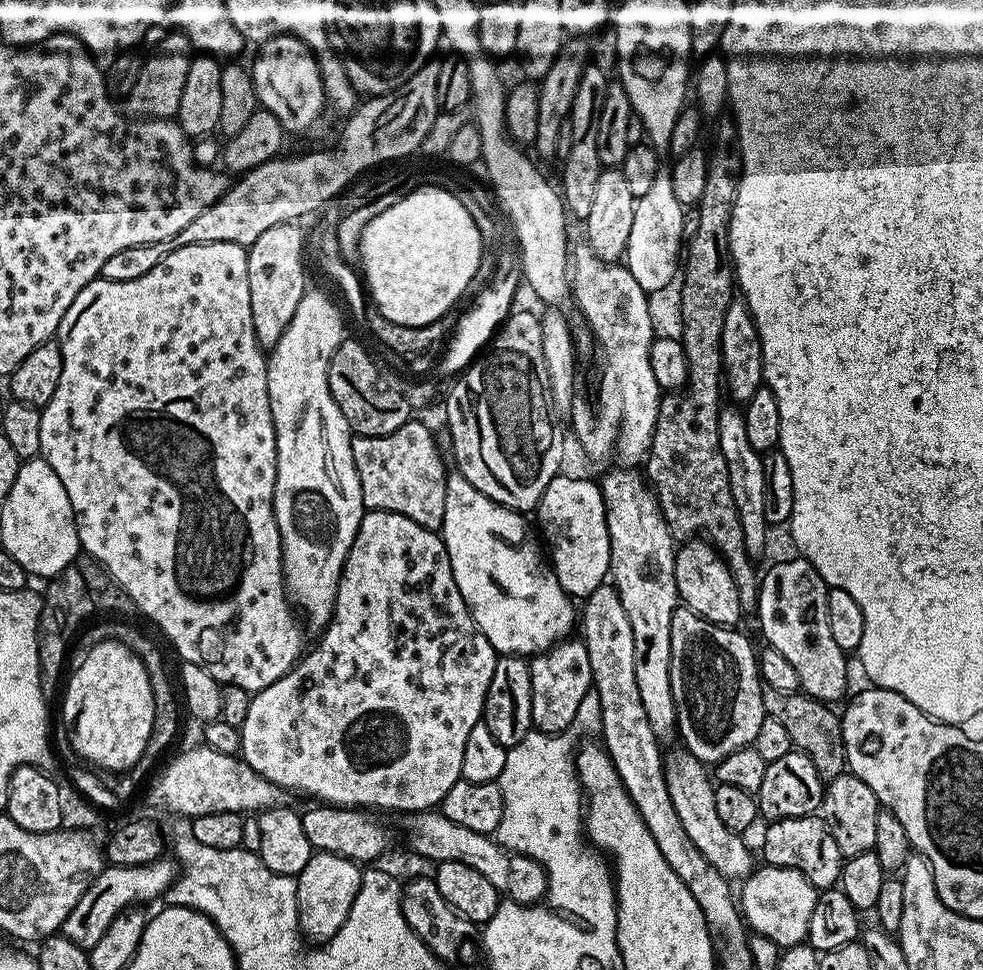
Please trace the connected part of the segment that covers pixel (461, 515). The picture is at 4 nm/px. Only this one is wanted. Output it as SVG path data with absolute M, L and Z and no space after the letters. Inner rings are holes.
M459 470L449 471L446 478L446 514L442 525L444 545L450 554L450 570L458 590L470 610L476 630L490 642L497 654L531 658L547 652L561 638L567 637L578 620L578 608L573 597L562 590L546 563L545 553L537 537L528 533L525 517L515 508L503 508L482 494Z

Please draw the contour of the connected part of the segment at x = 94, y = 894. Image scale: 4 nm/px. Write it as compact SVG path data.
M157 858L149 864L126 866L117 864L105 867L97 876L92 877L88 889L78 898L74 910L64 920L62 934L74 942L74 946L89 950L98 942L102 934L106 934L106 926L114 922L120 912L133 906L144 906L147 900L156 900L165 895L168 887L175 882L178 868L171 859Z

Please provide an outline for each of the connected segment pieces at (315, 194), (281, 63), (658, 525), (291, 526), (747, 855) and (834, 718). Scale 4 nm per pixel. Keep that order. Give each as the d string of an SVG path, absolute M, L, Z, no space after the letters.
M426 63L393 92L365 99L365 104L364 101L357 103L340 132L340 152L308 152L305 156L284 154L262 162L262 166L243 173L233 188L231 185L218 202L202 210L186 230L178 230L172 240L118 250L118 254L106 258L100 276L114 282L130 282L154 270L154 266L158 266L158 262L162 262L173 248L210 242L234 242L247 246L258 242L258 237L270 230L270 226L300 222L311 212L319 213L356 180L354 178L359 172L387 160L400 160L411 152L420 152L420 144L440 112L436 93L439 73L439 63Z
M291 34L265 39L259 48L256 61L250 65L259 107L274 114L274 118L278 118L278 122L284 127L285 133L304 132L307 128L314 127L319 122L320 115L326 112L324 83L316 57L298 37Z
M616 466L608 472L604 477L599 477L598 483L600 493L604 499L604 509L606 510L606 526L610 534L610 580L618 590L618 594L622 598L622 610L626 610L626 618L630 618L630 630L634 630L634 678L638 678L638 694L642 694L642 706L646 706L646 718L650 718L650 730L654 730L656 739L665 742L677 735L676 726L676 703L674 702L674 694L670 686L670 618L674 618L674 610L678 607L678 597L676 594L676 554L678 551L677 541L672 539L672 532L666 526L664 516L660 512L660 507L656 501L656 494L652 491L647 479L643 475L640 476L636 472L631 472L631 467Z
M308 290L302 302L298 302L298 310L294 310L294 318L290 318L282 338L278 338L267 357L270 410L276 431L276 481L272 509L280 535L284 587L289 601L302 616L304 611L303 619L308 619L316 630L325 628L332 618L340 575L366 511L352 457L354 433L342 410L338 410L328 385L330 358L345 340L344 320L339 310L322 293Z
M677 746L669 756L667 753L664 760L664 777L670 790L670 802L674 802L674 810L678 810L678 818L682 818L686 834L690 834L694 846L702 850L702 856L710 862L710 866L714 866L714 870L718 870L718 874L730 882L747 880L754 871L752 852L744 841L745 837L729 830L722 818L718 818L718 810L714 806L716 784L705 764L694 758L694 754L688 752L687 748Z
M769 687L764 688L762 702L765 713L778 718L778 722L782 722L782 726L786 726L793 745L812 759L821 780L827 782L845 775L846 761L842 730L840 729L840 716L837 713L832 713L828 709L831 707L827 703L813 700L812 697L805 696L801 691L782 694Z

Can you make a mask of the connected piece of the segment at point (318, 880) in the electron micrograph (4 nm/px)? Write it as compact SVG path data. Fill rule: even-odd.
M316 852L306 862L306 866L296 877L296 901L300 911L298 927L305 937L312 942L323 942L331 938L340 929L342 922L354 906L354 898L360 893L362 879L361 865L355 860L334 854L333 852Z

